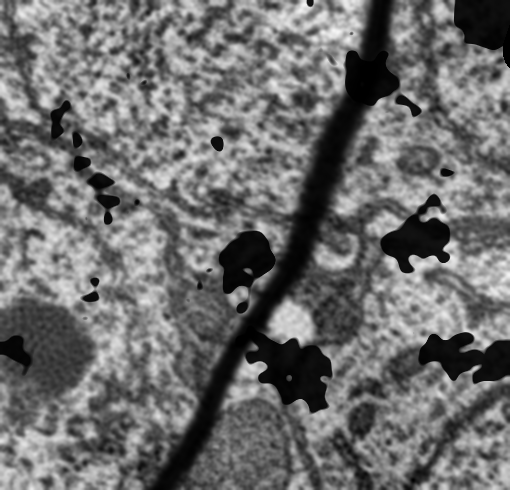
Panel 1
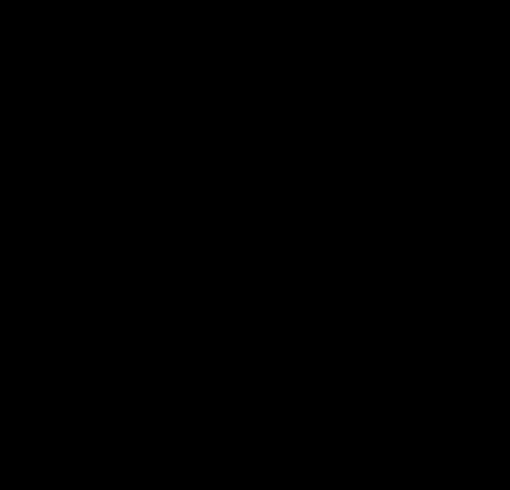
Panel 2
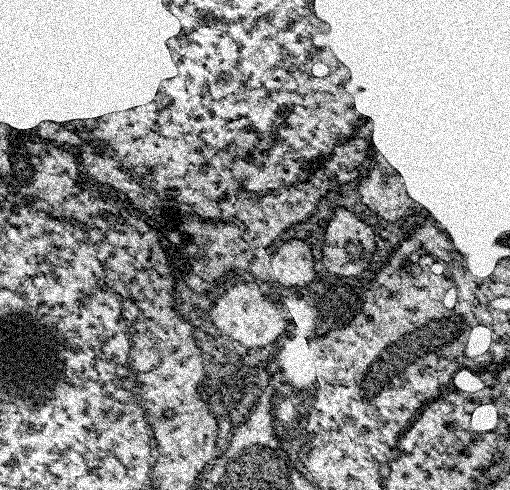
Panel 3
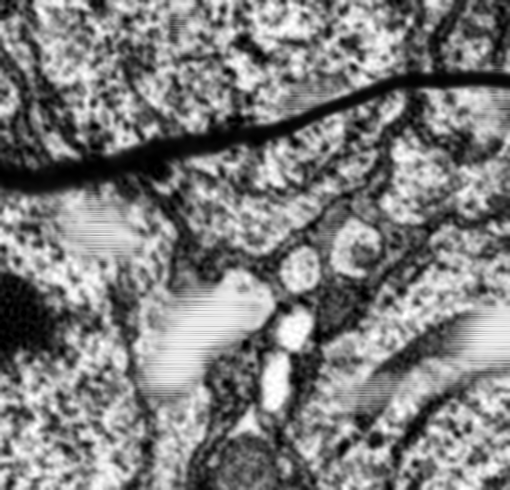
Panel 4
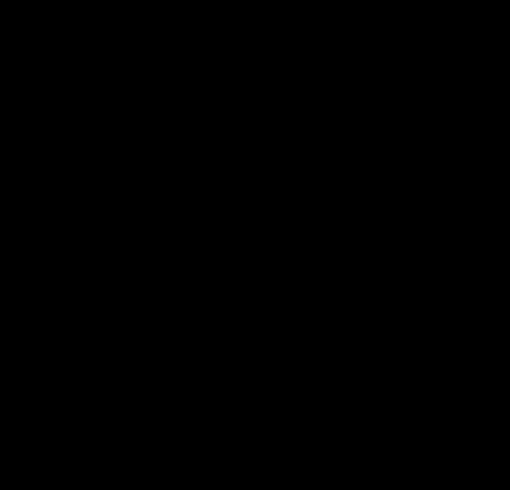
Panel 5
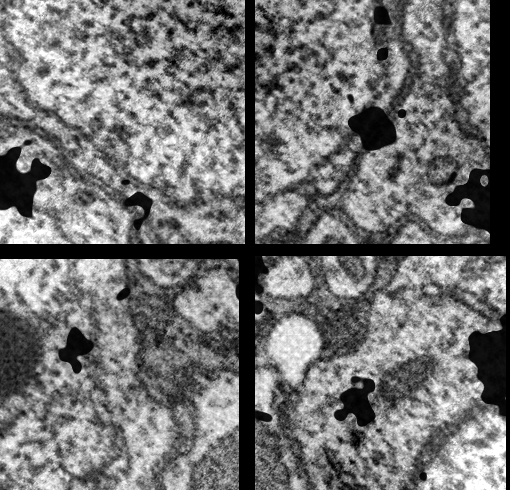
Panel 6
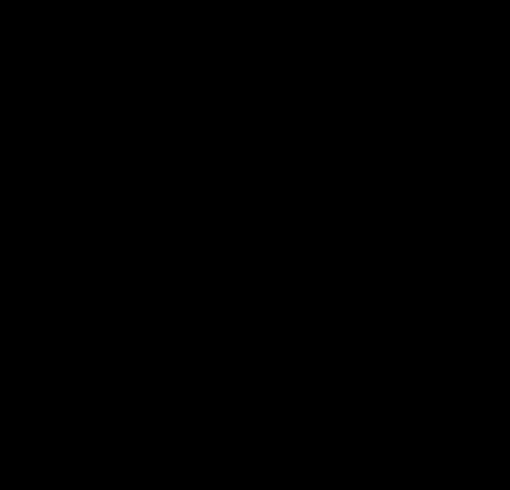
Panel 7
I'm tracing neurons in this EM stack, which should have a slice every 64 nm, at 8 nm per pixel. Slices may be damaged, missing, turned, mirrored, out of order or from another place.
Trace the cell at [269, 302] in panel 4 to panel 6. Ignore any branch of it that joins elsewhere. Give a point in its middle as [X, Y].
[216, 303]

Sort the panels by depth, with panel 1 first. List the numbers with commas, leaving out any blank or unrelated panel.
1, 6, 3, 4

